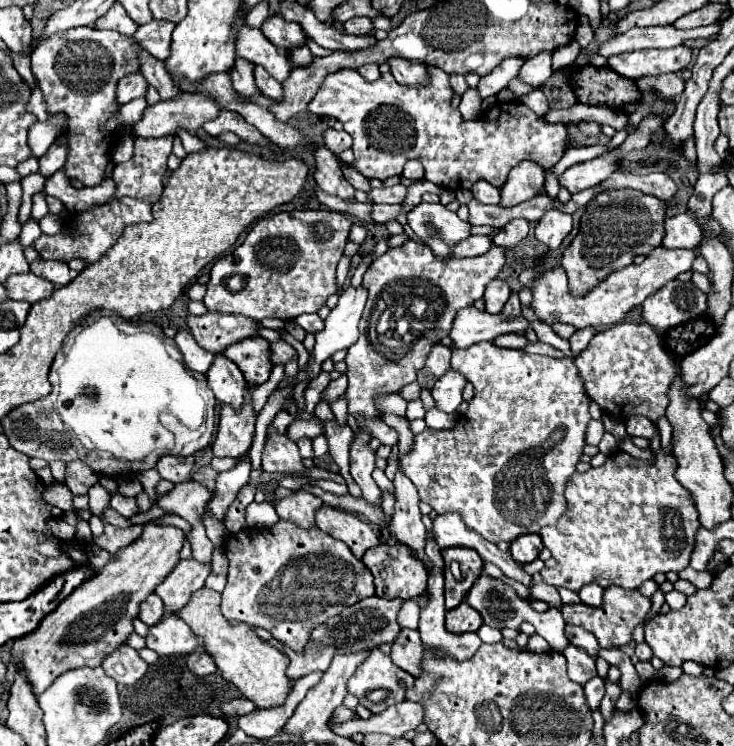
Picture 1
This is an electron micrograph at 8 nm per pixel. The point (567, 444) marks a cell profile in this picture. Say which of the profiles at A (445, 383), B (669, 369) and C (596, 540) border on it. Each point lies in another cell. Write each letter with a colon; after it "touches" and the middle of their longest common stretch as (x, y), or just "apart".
A: touches (460, 373)
B: touches (581, 379)
C: touches (565, 503)

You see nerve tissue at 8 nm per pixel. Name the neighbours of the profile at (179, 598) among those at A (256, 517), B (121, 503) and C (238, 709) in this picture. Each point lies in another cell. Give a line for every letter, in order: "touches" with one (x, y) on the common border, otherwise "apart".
A: apart
B: apart
C: apart

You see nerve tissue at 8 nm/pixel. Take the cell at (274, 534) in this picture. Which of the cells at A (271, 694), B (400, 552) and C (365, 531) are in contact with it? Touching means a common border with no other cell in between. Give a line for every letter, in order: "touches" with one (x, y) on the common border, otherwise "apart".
A: touches (221, 610)
B: touches (370, 574)
C: touches (338, 540)

